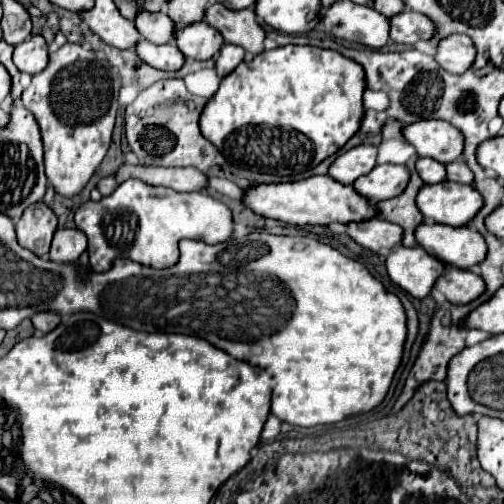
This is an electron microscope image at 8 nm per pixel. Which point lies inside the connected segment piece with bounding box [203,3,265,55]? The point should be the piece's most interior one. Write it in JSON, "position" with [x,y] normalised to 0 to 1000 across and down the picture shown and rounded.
{"position":[476,54]}

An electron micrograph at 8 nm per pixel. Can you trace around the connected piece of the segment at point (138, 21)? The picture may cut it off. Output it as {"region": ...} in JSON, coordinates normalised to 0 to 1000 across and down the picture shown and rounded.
{"region":[[[272,22],[268,30],[268,54],[276,62],[276,69],[300,85],[335,85],[339,77],[339,62],[347,58],[347,46],[339,46],[335,30],[327,22]]]}

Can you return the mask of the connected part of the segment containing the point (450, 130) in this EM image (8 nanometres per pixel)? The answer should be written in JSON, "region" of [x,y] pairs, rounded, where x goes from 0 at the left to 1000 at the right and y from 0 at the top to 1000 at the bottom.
{"region":[[[839,236],[800,252],[800,272],[823,292],[831,312],[895,323],[919,304],[919,268],[887,240]]]}

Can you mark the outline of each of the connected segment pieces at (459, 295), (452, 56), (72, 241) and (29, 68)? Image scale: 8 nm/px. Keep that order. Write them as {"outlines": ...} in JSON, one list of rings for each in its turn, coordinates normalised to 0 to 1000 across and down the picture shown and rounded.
{"outlines":[[[[887,530],[867,554],[863,573],[871,573],[895,601],[931,601],[962,577],[958,554],[935,534]]],[[[927,69],[879,73],[867,89],[863,121],[891,145],[919,145],[942,117],[942,93]]],[[[117,454],[109,458],[97,514],[113,522],[153,518],[157,506],[173,494],[173,466],[157,454]]],[[[62,69],[54,81],[38,85],[26,101],[26,125],[34,129],[38,141],[50,145],[81,145],[93,125],[97,125],[97,105],[93,105],[93,81],[85,69]]]]}

